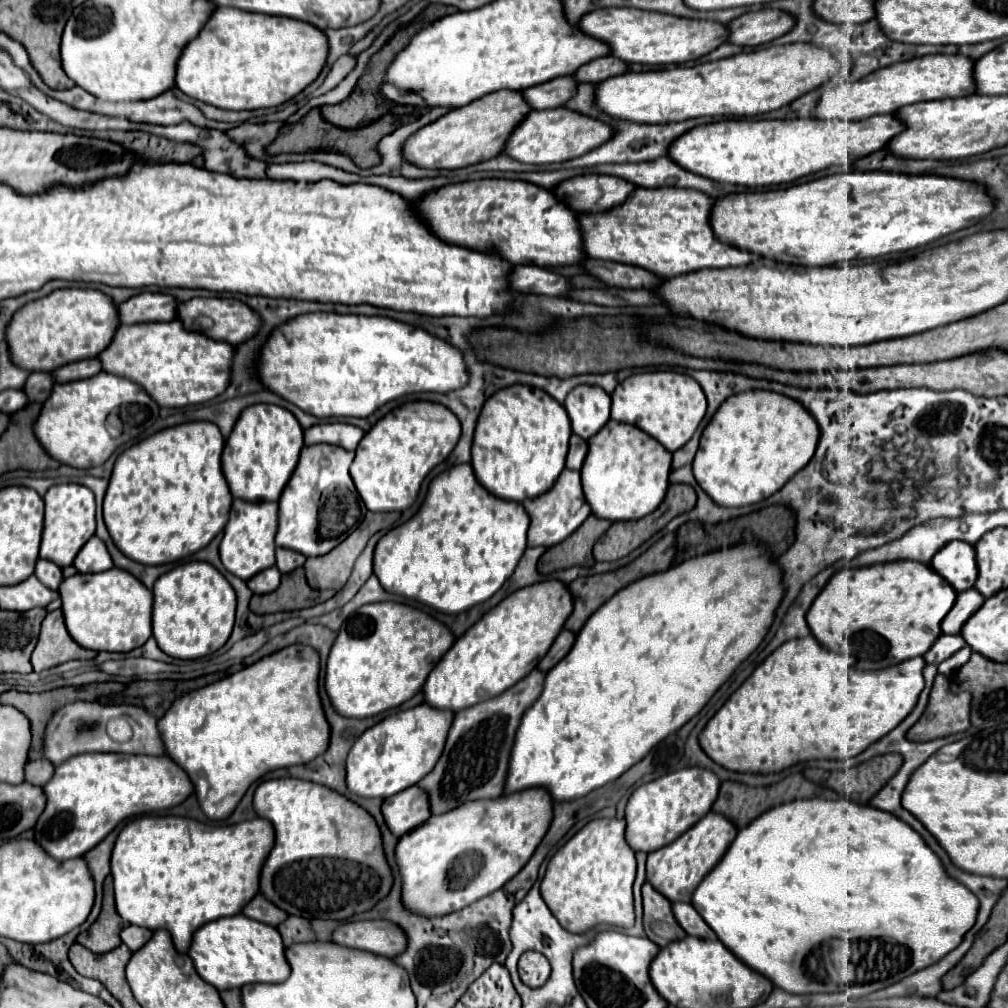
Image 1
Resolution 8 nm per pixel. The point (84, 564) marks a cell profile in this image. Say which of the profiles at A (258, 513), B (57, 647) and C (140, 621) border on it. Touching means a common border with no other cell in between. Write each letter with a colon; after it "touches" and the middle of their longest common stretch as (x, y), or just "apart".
A: apart
B: apart
C: touches (95, 572)

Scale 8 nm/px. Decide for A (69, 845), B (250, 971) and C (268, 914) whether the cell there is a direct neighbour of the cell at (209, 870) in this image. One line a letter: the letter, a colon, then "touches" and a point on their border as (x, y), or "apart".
A: touches (140, 814)
B: touches (207, 923)
C: touches (248, 902)

